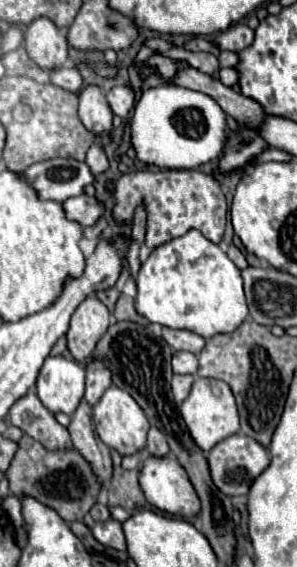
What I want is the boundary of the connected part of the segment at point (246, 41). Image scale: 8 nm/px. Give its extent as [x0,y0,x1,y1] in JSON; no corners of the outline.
[214,24,254,52]

